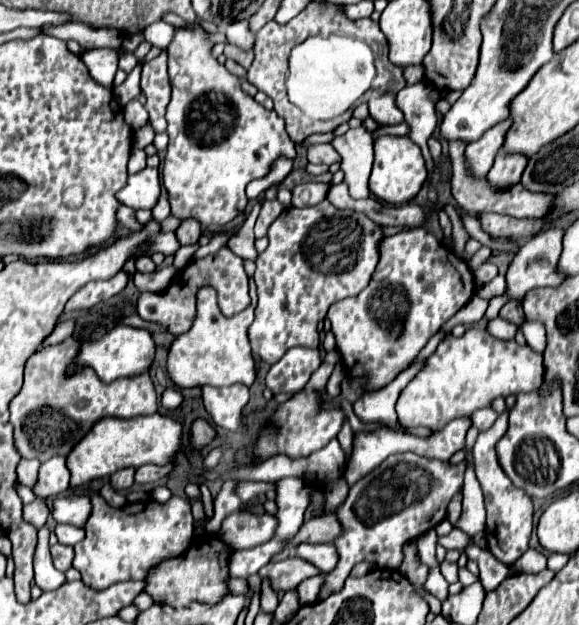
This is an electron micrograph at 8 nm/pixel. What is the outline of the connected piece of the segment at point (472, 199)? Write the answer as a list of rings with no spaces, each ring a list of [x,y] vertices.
[[[450,142],[450,156],[452,156],[452,196],[458,202],[460,208],[468,210],[470,214],[478,214],[478,212],[500,212],[500,214],[510,214],[516,218],[542,218],[546,216],[546,212],[550,210],[550,194],[536,194],[526,190],[522,184],[512,186],[506,192],[496,192],[494,188],[488,186],[486,178],[474,180],[472,176],[466,174],[466,166],[464,166],[464,142]]]

